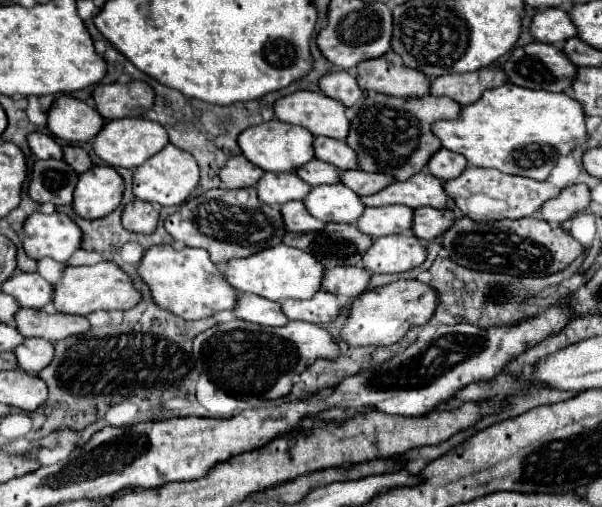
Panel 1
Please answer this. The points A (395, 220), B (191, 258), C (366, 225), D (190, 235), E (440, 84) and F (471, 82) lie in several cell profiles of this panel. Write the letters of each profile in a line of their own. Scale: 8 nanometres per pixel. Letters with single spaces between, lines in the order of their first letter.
A C
B
D
E F

